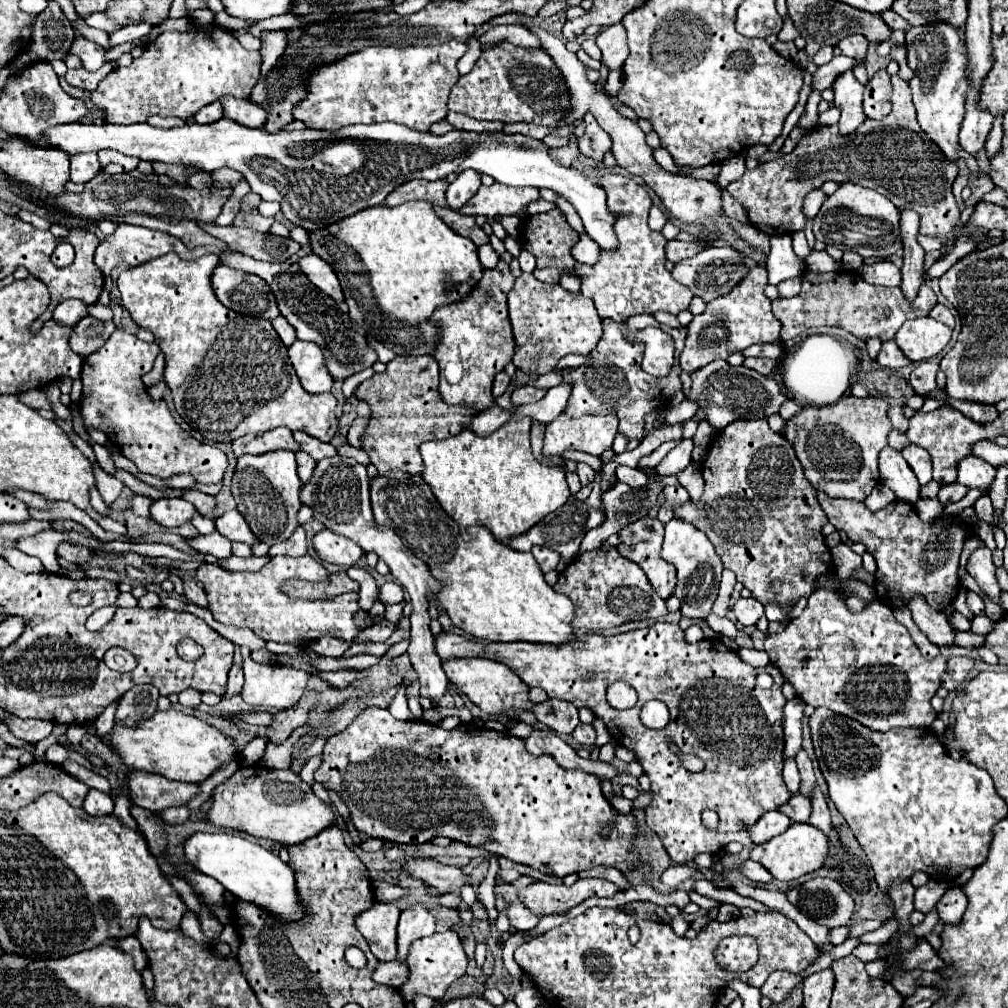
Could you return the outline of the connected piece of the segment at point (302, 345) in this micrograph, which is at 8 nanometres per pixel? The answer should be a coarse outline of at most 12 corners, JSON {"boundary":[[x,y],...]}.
{"boundary":[[295,341],[289,359],[307,393],[333,387],[315,343]]}

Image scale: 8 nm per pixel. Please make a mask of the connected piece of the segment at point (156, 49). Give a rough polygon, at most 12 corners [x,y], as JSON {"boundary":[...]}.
{"boundary":[[231,31],[161,33],[91,93],[103,121],[189,119],[247,99],[261,53]]}

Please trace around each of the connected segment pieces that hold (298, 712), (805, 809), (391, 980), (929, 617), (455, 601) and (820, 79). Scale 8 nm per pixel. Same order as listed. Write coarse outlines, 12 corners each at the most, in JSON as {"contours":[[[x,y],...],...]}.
{"contours":[[[315,695],[303,697],[297,709],[275,713],[265,733],[269,743],[287,741],[305,725]],[[797,793],[783,807],[795,823],[811,815],[811,801]],[[399,961],[379,963],[373,981],[401,987],[409,969]],[[925,599],[909,603],[913,621],[937,647],[955,645],[955,631],[943,611]],[[421,475],[371,481],[379,525],[423,559],[437,603],[487,641],[575,641],[571,599],[531,553],[471,527]],[[833,57],[813,73],[811,89],[825,91],[833,81],[853,69],[853,59]]]}

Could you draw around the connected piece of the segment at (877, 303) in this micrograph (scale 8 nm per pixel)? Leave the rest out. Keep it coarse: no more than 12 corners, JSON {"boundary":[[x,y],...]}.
{"boundary":[[805,271],[803,289],[775,299],[781,341],[833,325],[889,341],[937,303],[923,285],[899,287],[857,273]]}

